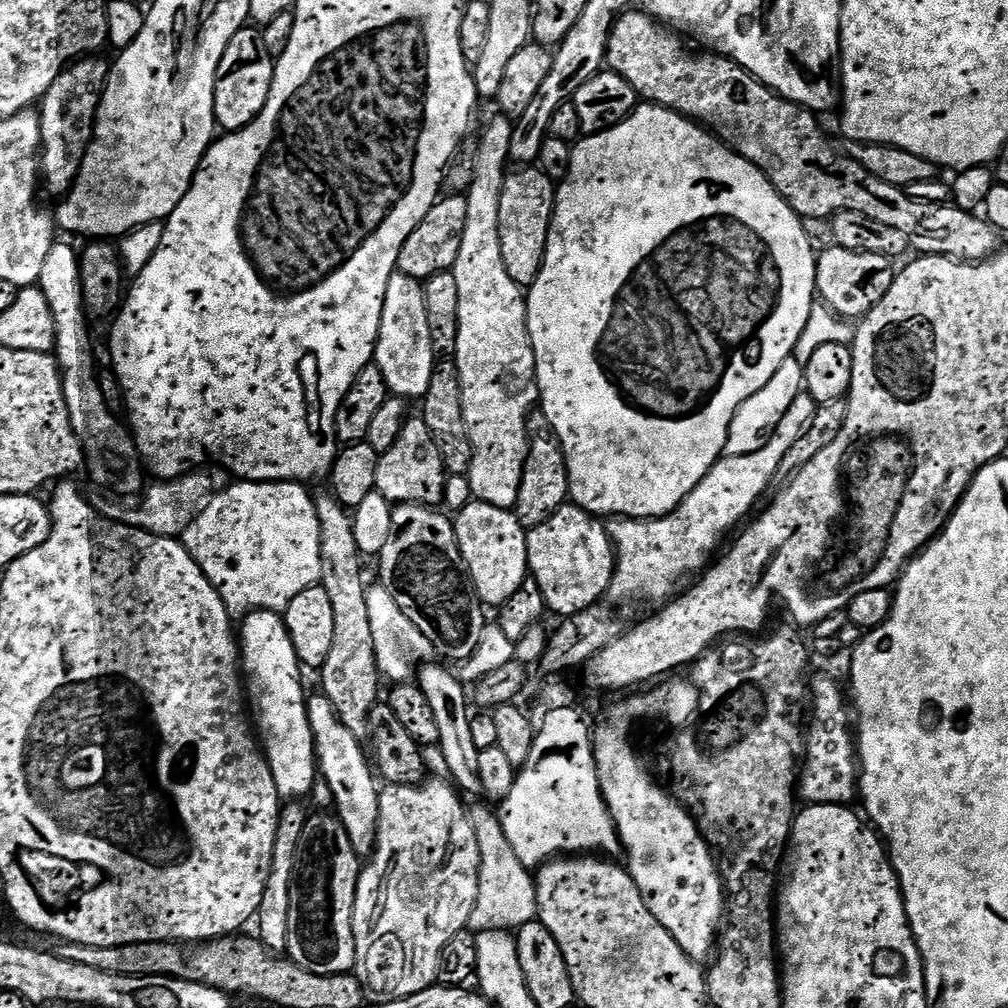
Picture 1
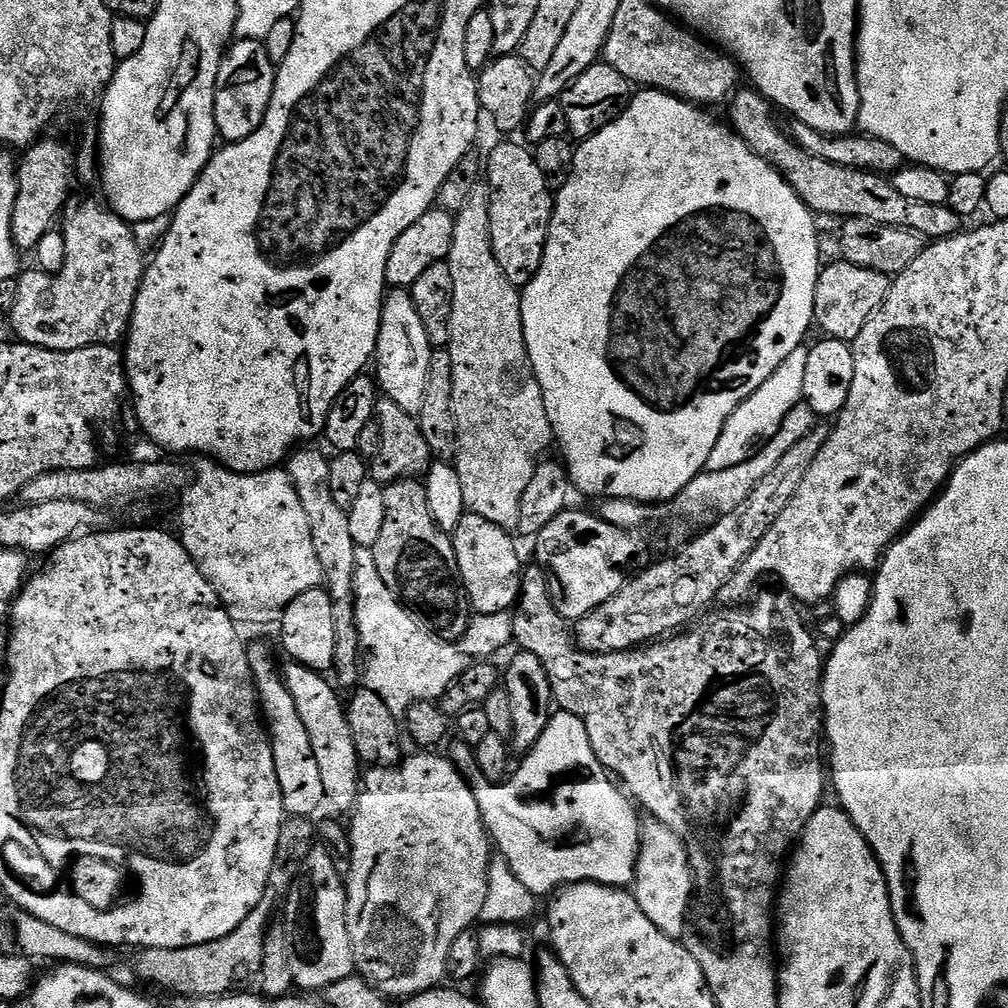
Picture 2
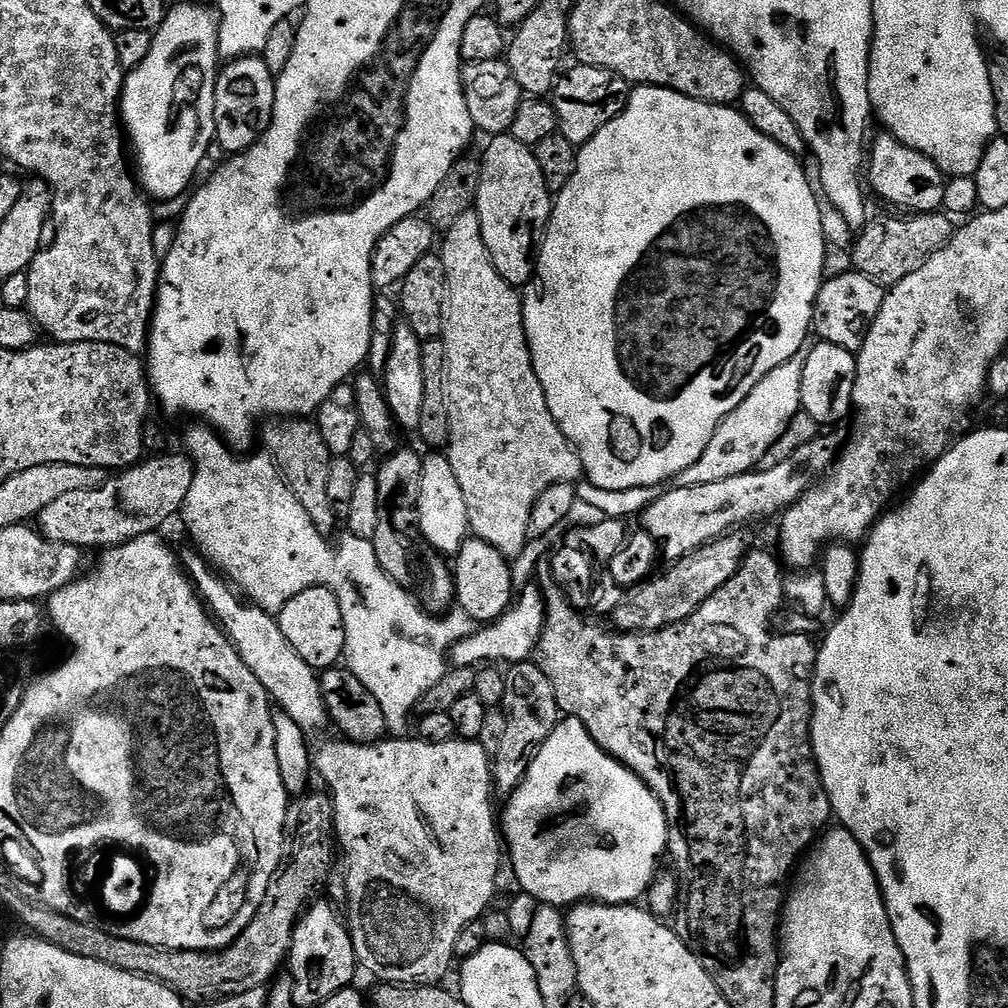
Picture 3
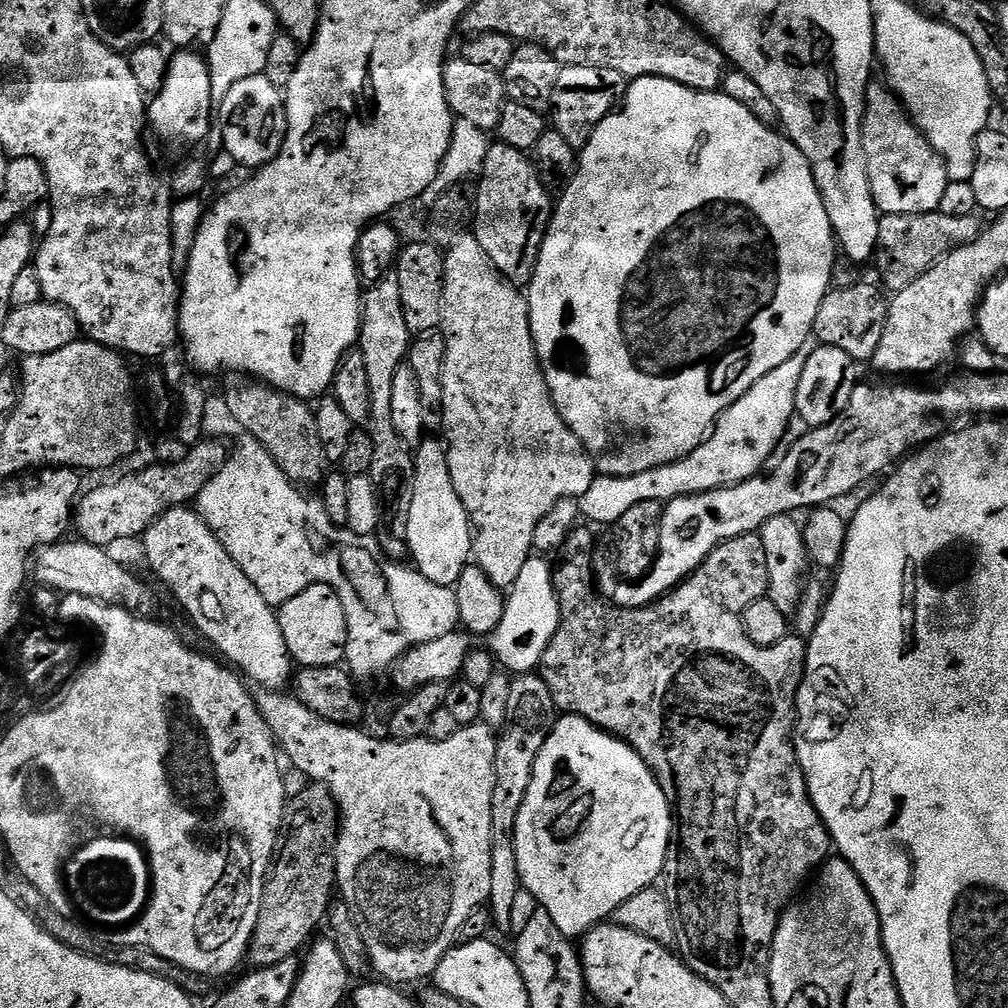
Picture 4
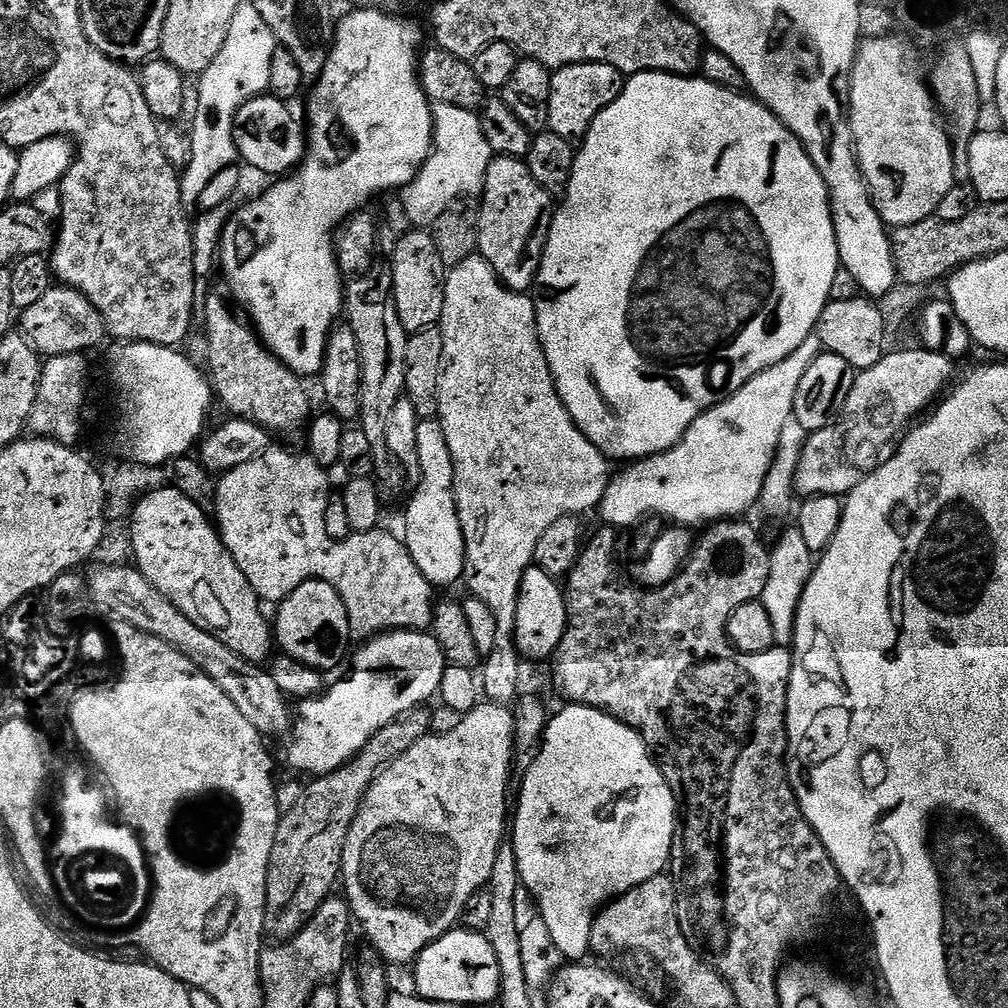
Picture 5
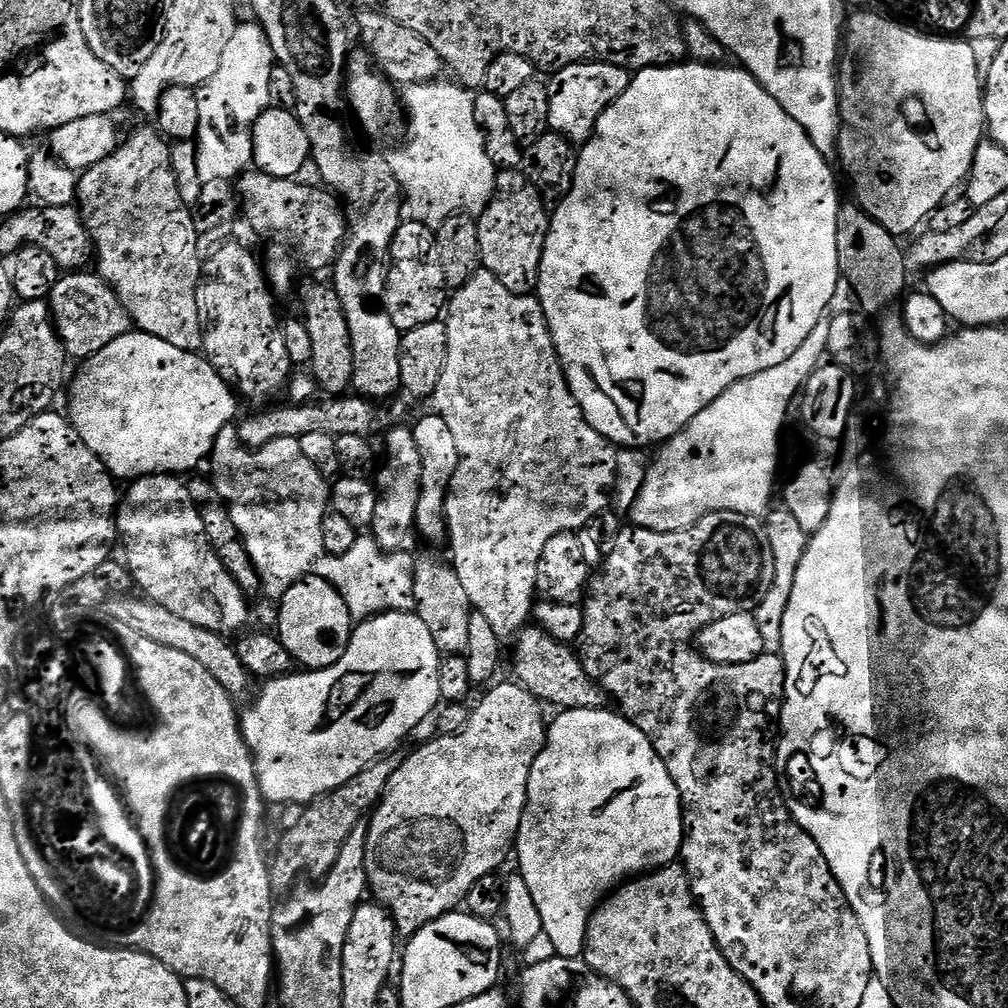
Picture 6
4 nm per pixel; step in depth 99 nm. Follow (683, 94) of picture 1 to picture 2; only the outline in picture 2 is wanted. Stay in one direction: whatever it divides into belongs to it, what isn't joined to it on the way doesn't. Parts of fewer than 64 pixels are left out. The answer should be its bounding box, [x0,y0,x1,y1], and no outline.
[727,90,962,242]

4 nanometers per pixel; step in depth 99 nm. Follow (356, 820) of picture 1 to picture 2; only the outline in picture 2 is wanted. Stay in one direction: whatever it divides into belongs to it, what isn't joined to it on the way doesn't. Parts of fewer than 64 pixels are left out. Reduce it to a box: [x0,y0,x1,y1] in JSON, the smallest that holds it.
[282,662,362,813]

